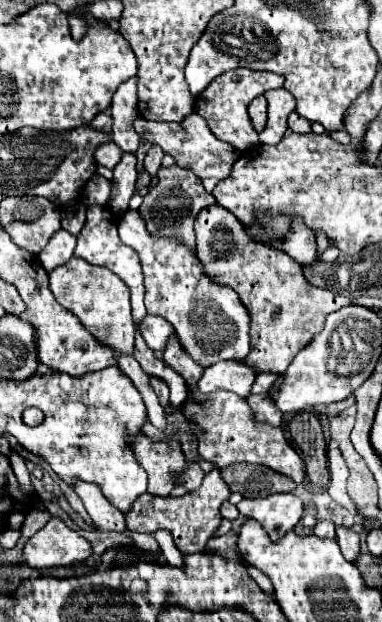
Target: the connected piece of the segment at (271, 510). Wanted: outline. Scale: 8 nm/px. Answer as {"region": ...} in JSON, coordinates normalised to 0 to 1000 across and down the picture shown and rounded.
{"region":[[[709,794],[673,804],[636,801],[620,810],[620,820],[636,830],[668,833],[699,852],[699,859],[725,868],[783,839],[793,810],[772,794]]]}

